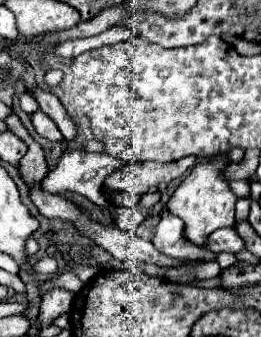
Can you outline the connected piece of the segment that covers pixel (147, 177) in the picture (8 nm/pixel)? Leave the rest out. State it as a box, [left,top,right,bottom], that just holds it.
[104,157,196,193]

